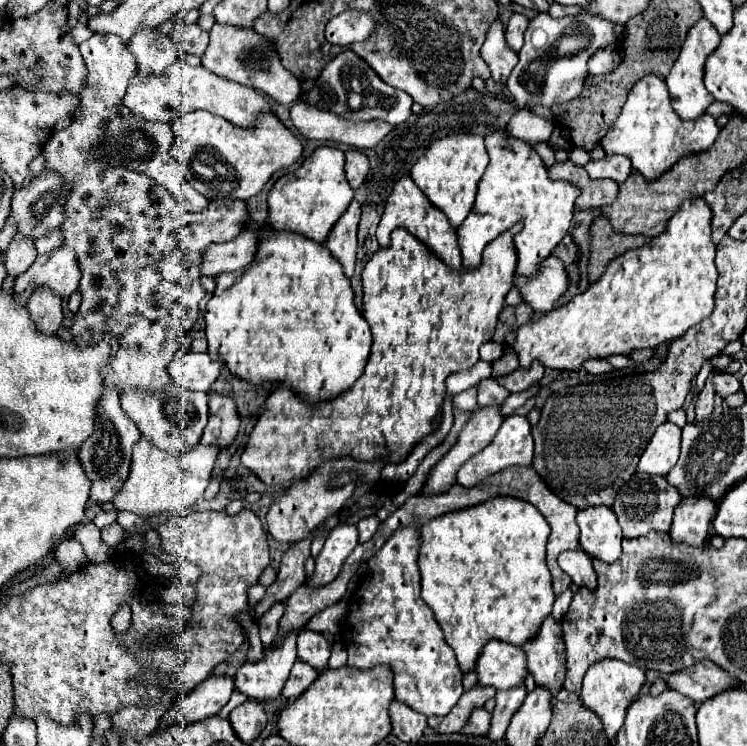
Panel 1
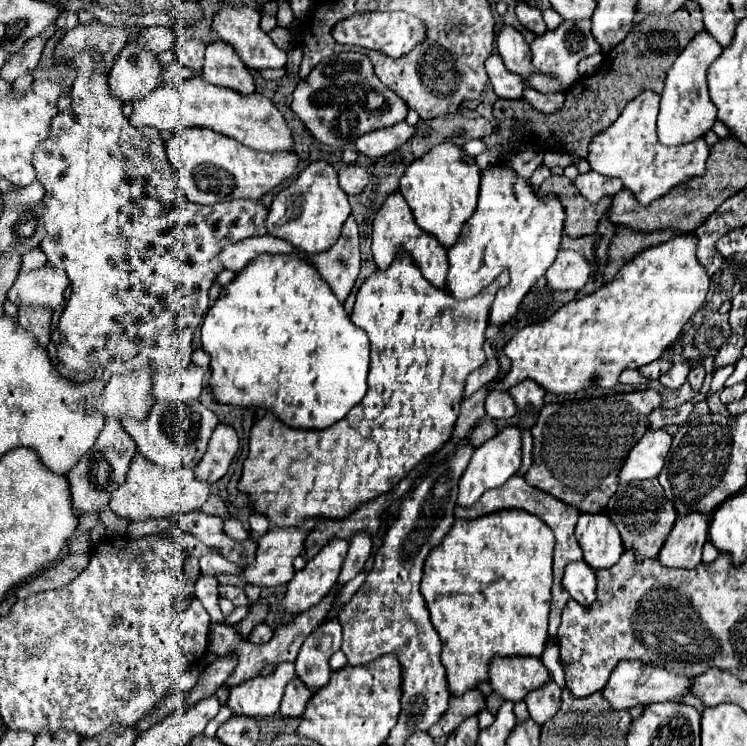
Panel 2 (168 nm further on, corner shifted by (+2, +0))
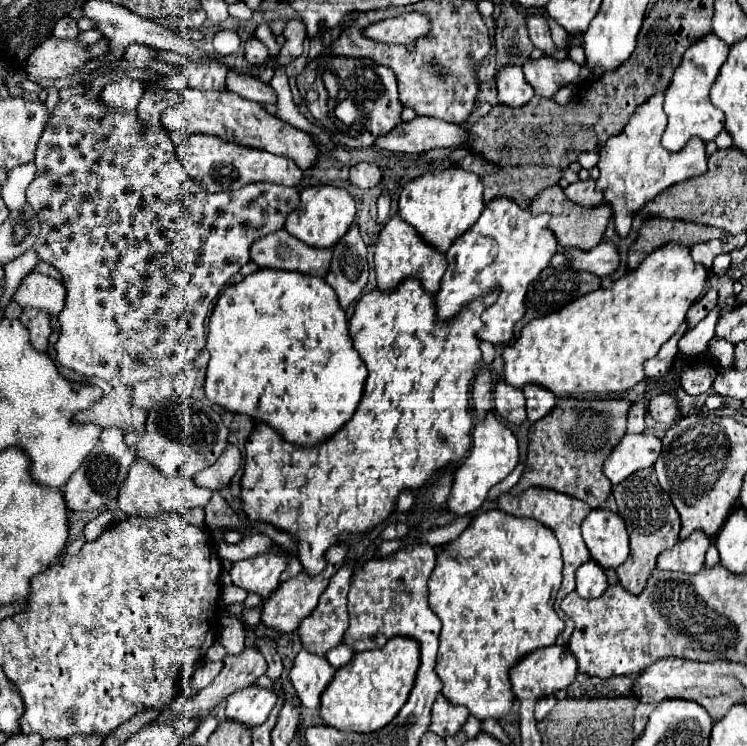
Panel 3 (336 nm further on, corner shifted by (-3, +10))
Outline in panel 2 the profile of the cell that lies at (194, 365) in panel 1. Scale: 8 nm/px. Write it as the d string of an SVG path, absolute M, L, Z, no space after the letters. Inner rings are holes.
M189 364L189 368L167 368L153 376L153 398L161 400L179 400L189 402L199 398L203 390L205 370L197 364Z

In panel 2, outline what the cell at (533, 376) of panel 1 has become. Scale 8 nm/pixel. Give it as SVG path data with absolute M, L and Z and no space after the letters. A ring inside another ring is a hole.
M523 380L517 384L517 388L509 388L509 394L513 396L519 410L541 410L545 390L537 388L533 380Z

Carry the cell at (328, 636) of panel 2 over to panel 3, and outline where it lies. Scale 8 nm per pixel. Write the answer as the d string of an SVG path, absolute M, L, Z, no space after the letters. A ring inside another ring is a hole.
M300 650L290 670L290 680L296 688L296 694L306 708L318 708L320 696L334 678L334 668L326 662L324 656L310 654Z

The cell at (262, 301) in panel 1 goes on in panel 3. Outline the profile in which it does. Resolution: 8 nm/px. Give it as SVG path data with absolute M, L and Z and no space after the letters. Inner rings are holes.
M262 268L260 272L246 276L242 282L226 288L222 292L222 296L218 298L218 302L214 306L214 312L210 316L210 322L208 322L206 350L210 352L210 362L208 362L206 380L204 380L206 398L210 402L222 406L228 412L246 414L258 424L260 422L268 424L284 440L288 440L290 444L296 444L296 446L316 446L318 442L324 442L324 438L332 438L332 434L336 434L354 416L354 410L358 408L358 402L360 402L362 392L364 392L364 380L368 376L366 364L362 362L362 358L358 356L358 352L352 346L352 338L348 334L346 314L344 314L342 306L338 304L338 298L332 292L332 288L326 284L324 278L314 278L314 276L296 274L296 272L282 272L282 270L266 270L266 268Z

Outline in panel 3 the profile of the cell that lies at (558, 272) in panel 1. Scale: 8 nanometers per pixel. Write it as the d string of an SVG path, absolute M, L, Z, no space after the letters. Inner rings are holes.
M602 242L594 246L590 252L582 252L576 248L564 248L564 254L570 258L570 266L576 270L586 270L594 276L610 276L616 272L620 264L618 248L612 242Z

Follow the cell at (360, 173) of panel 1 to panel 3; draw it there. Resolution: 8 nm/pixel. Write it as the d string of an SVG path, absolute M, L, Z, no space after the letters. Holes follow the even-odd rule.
M360 162L350 170L350 184L358 188L374 188L376 184L380 184L380 180L382 172L374 162Z

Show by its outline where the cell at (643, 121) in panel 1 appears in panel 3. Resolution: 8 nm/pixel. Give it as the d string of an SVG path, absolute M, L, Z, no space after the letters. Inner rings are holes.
M658 92L648 102L638 106L638 110L628 120L626 128L618 136L608 138L606 146L600 150L600 162L598 162L600 178L596 180L596 190L604 194L604 204L610 204L616 234L620 238L628 236L632 226L632 216L646 202L654 200L666 188L706 172L708 156L704 152L702 140L692 138L686 144L686 148L676 154L668 152L660 144L664 124L666 124L666 112L662 110L662 102L664 102L664 94Z

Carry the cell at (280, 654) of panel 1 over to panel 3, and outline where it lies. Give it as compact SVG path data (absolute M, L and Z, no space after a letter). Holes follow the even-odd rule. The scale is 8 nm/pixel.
M248 686L244 690L234 692L226 700L226 720L244 724L248 728L256 728L268 718L276 702L278 702L278 692L264 690L258 686Z

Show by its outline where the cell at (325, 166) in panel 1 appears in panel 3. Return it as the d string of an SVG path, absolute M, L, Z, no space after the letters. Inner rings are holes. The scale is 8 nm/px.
M316 186L300 192L300 206L294 214L296 222L286 222L284 226L288 234L292 234L294 238L302 240L306 246L312 248L332 248L348 232L356 214L356 206L354 198L346 190L334 186Z

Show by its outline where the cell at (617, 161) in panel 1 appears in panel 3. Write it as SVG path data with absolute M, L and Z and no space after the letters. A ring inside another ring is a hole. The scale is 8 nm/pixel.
M578 180L574 184L568 184L564 188L564 194L566 194L566 198L570 198L570 202L580 204L584 208L594 208L594 206L602 204L602 192L596 190L594 180L586 180L586 182Z

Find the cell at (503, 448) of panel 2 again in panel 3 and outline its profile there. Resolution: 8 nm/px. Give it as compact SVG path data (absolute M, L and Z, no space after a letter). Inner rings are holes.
M490 412L486 416L486 420L476 426L476 430L472 434L470 456L462 462L462 466L454 474L454 484L452 484L450 498L446 502L446 510L452 512L454 516L466 516L466 514L480 510L480 506L484 504L484 500L488 496L488 490L494 484L502 482L514 470L516 464L518 464L516 436L504 426L504 422L500 422L494 416L494 412Z

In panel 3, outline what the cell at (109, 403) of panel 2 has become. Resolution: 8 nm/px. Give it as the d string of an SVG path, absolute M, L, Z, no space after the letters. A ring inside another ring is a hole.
M128 386L112 388L112 392L106 394L98 404L94 404L84 412L74 414L72 422L82 422L82 424L94 422L100 428L114 426L122 432L126 430L140 432L146 422L146 410L134 408L130 404L130 392L132 390Z

